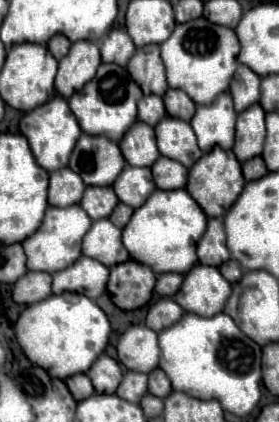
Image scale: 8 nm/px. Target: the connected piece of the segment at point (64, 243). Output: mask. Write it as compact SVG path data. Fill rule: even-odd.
M70 205L66 209L48 207L38 231L22 243L26 257L28 257L28 263L26 263L28 269L56 273L56 271L62 271L68 265L72 265L82 255L80 243L82 243L82 237L86 235L86 231L90 229L90 225L92 225L92 219L86 215L86 211L82 211L80 205Z

